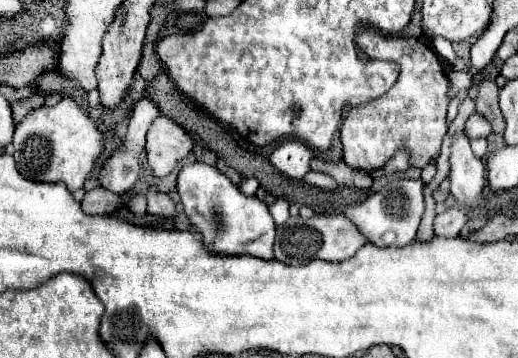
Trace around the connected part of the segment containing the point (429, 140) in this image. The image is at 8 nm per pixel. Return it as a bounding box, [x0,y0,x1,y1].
[340,27,450,173]

